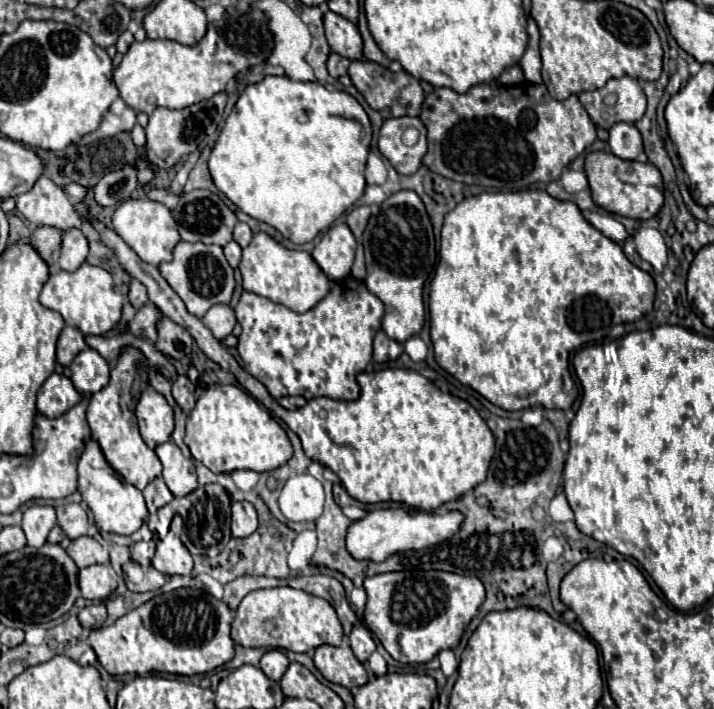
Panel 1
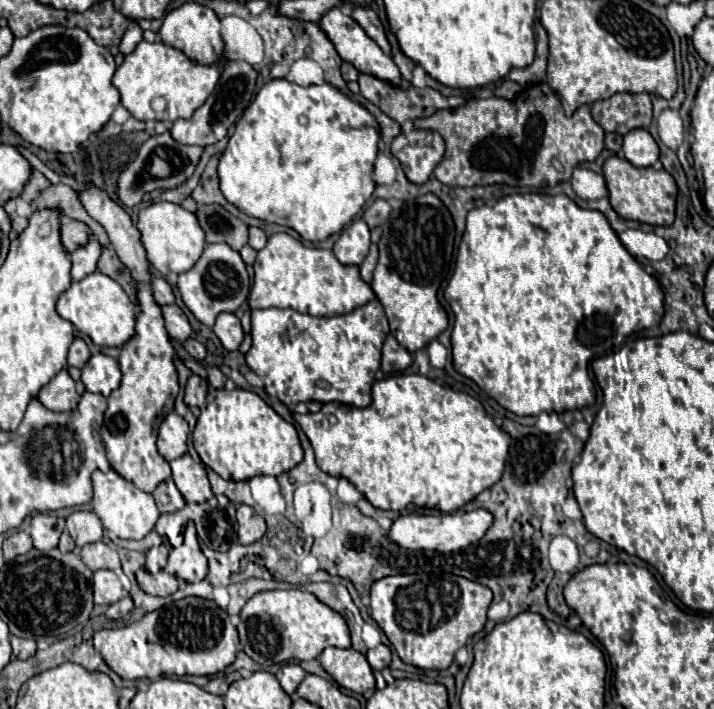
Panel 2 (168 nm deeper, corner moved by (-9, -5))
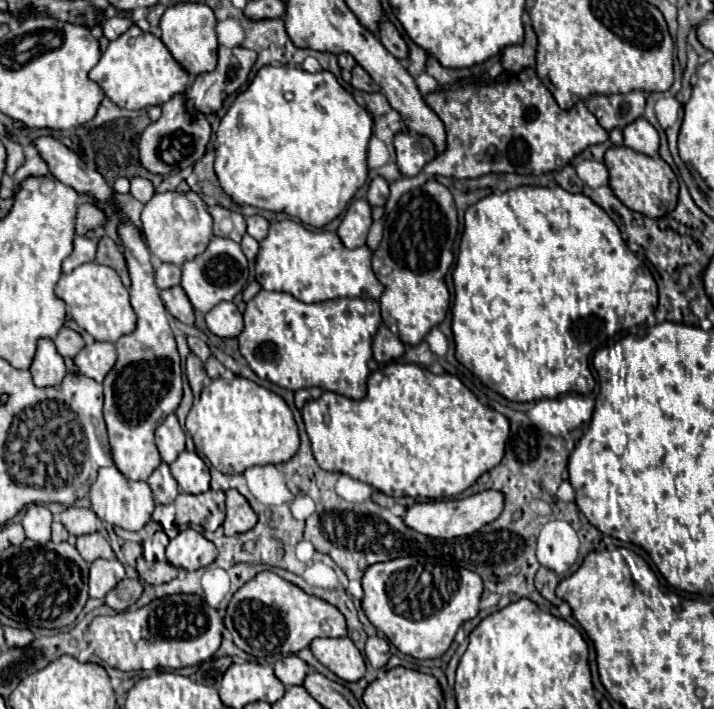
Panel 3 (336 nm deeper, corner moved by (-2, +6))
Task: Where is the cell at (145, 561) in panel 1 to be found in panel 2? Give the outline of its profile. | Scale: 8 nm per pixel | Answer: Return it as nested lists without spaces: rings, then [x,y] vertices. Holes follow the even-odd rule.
[[[164,544],[150,549],[146,554],[146,569],[152,574],[157,574],[166,566],[168,555],[169,551]]]

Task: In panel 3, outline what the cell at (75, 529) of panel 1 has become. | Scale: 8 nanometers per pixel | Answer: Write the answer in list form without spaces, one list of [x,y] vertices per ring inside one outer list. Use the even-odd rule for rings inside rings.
[[[68,507],[68,509],[64,509],[60,513],[60,521],[68,529],[70,535],[76,535],[78,537],[78,535],[94,533],[96,531],[98,517],[88,507]]]

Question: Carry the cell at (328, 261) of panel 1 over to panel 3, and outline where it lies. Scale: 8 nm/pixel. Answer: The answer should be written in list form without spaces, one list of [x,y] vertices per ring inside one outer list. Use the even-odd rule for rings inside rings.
[[[358,199],[358,201],[350,203],[350,207],[348,207],[344,219],[340,221],[338,231],[336,231],[340,241],[344,243],[344,247],[356,249],[366,243],[366,235],[372,225],[370,213],[372,213],[372,209],[366,199]]]

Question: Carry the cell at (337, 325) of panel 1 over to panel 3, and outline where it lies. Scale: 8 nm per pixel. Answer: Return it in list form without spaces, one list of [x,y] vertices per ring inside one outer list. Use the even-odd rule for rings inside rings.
[[[260,291],[248,301],[244,311],[244,331],[238,337],[240,353],[248,361],[250,369],[260,377],[278,387],[298,391],[306,387],[320,387],[350,399],[366,397],[368,361],[372,359],[372,337],[380,327],[380,303],[374,299],[332,299],[324,303],[302,303],[290,293]]]

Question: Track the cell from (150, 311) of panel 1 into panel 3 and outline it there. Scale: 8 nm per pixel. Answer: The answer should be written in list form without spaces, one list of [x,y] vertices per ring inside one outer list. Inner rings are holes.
[[[180,285],[160,291],[160,297],[162,297],[168,313],[174,319],[178,319],[186,325],[194,325],[194,309],[192,309],[192,305],[190,305],[190,301],[188,301],[188,297]]]

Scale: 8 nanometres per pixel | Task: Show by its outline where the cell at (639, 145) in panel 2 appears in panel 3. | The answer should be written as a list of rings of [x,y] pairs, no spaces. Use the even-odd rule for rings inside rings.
[[[636,119],[630,125],[626,125],[622,129],[624,133],[624,145],[634,149],[636,153],[648,155],[648,157],[656,157],[658,155],[658,131],[644,119]]]

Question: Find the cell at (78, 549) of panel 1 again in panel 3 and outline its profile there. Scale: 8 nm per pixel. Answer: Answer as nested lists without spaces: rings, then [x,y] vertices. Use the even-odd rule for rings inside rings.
[[[100,533],[80,535],[76,549],[82,555],[82,559],[88,563],[92,563],[96,559],[114,559],[114,551],[112,551],[110,543]]]

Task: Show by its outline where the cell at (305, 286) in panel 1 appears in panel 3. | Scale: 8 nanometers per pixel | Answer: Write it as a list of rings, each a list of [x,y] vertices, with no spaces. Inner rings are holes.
[[[294,221],[272,223],[268,235],[260,241],[256,255],[256,281],[264,291],[290,293],[304,303],[322,303],[338,297],[380,299],[382,285],[376,281],[370,265],[370,249],[346,249],[336,233],[308,231]]]

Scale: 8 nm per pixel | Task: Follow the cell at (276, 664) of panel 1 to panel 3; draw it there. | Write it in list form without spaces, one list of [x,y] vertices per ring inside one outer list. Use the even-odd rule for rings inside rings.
[[[298,655],[282,657],[274,665],[274,675],[284,683],[284,687],[302,685],[308,671],[310,671],[310,667]]]

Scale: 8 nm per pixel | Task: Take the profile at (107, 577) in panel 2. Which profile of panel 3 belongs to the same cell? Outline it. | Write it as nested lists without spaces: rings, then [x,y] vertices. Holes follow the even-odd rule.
[[[96,559],[90,565],[90,597],[102,599],[124,577],[124,565],[118,559]]]

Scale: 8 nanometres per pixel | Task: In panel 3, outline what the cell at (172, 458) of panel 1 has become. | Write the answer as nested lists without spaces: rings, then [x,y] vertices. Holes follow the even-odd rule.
[[[182,451],[176,461],[170,463],[170,471],[182,493],[204,493],[210,489],[210,471],[196,453]]]

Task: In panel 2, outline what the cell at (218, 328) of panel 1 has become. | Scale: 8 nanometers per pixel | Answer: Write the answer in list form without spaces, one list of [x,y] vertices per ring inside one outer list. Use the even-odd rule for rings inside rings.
[[[227,312],[219,314],[217,322],[213,326],[213,332],[221,340],[225,350],[229,350],[229,352],[239,350],[239,346],[243,342],[243,328],[235,314],[227,314]]]

